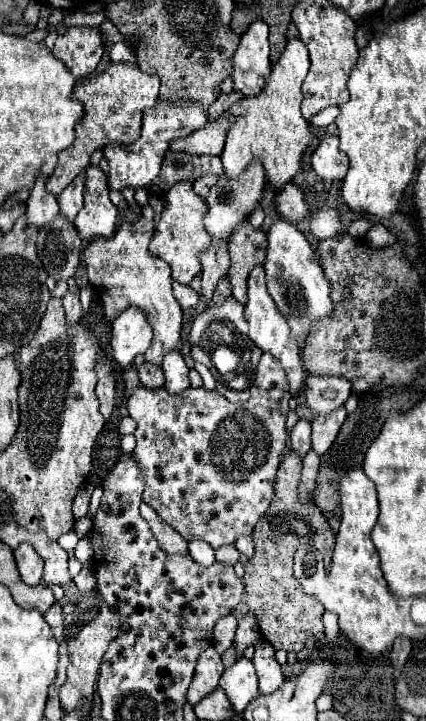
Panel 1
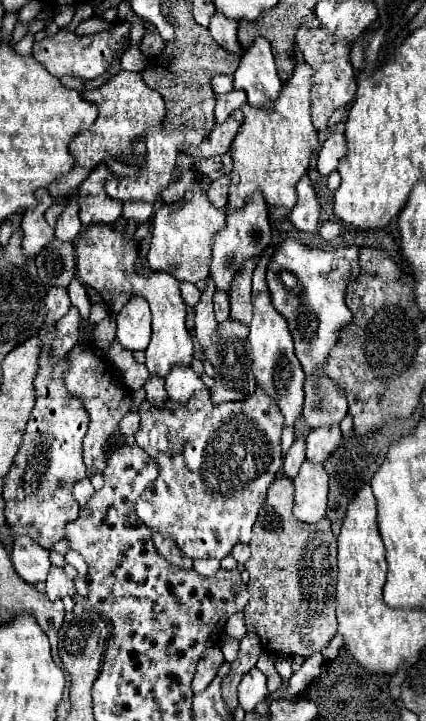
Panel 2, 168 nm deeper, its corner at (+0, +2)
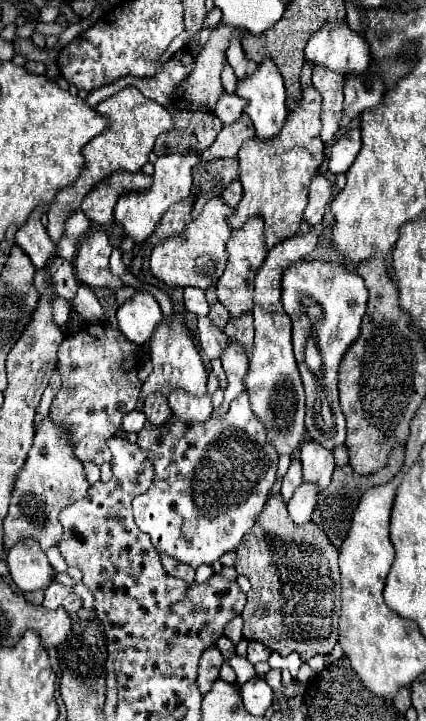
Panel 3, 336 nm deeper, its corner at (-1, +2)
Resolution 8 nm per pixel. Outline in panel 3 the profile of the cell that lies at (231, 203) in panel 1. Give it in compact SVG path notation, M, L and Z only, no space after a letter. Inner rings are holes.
M251 218L247 220L247 224L239 230L233 230L229 242L227 242L227 268L223 272L223 276L219 278L217 282L217 296L219 296L219 302L229 310L229 314L233 318L245 314L245 312L251 312L253 310L253 280L255 280L255 274L257 270L261 268L265 256L267 256L267 248L265 248L265 242L263 242L263 220L259 218Z

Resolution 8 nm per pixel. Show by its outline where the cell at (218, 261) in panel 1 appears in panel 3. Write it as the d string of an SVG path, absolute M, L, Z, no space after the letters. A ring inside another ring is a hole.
M209 316L199 318L197 336L199 336L199 346L201 346L201 350L203 350L203 354L205 354L209 360L219 358L219 356L227 350L227 346L229 346L227 336L225 336L219 328L215 328L215 324L211 324Z

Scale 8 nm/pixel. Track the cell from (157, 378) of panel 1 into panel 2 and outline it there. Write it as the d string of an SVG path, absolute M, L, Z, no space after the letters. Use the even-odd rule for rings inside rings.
M150 376L144 384L144 390L146 390L146 398L154 404L154 406L162 406L164 400L168 398L166 396L166 390L164 390L164 378L160 376Z

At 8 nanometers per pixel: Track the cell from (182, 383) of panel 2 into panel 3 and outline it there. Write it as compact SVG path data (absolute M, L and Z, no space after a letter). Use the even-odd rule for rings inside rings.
M171 392L167 400L173 416L185 424L205 422L213 412L209 394L195 398L195 396L187 396L187 392Z

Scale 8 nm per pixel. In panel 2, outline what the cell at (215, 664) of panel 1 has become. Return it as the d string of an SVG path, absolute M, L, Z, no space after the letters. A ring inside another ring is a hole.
M212 646L202 654L202 660L198 662L198 668L196 668L196 674L192 680L194 694L202 692L212 682L212 678L216 676L222 662L224 662L224 658L222 658L222 652L218 646Z

